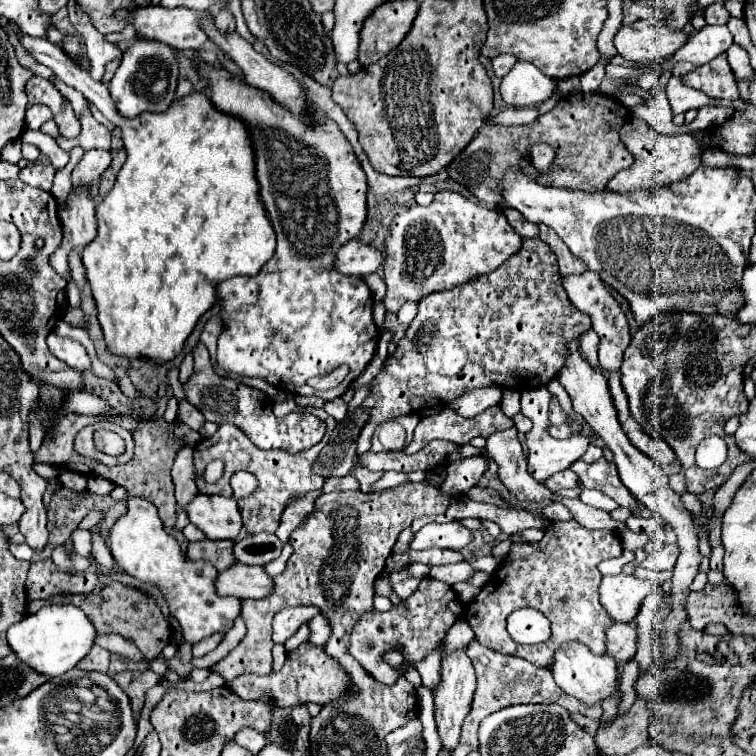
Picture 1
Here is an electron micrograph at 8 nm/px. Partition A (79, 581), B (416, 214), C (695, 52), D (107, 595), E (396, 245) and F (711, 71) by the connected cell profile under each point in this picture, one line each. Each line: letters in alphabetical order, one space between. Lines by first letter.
A
B E
C
D
F

